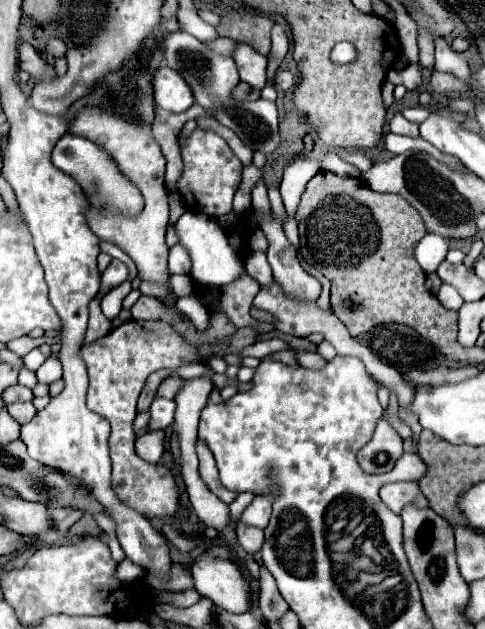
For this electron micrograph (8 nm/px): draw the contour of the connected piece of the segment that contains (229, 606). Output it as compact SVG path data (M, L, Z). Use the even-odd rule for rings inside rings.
M200 553L192 563L194 587L228 613L248 613L252 607L250 583L234 561Z

